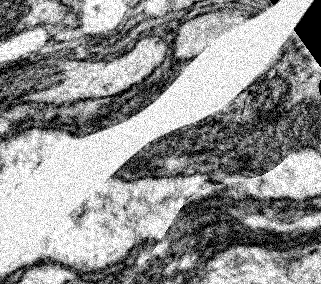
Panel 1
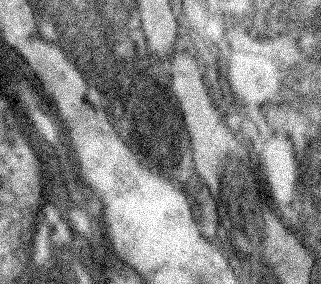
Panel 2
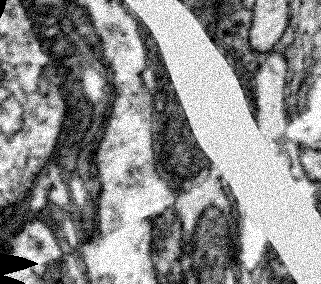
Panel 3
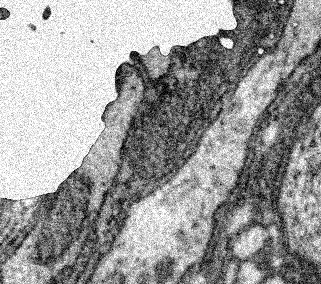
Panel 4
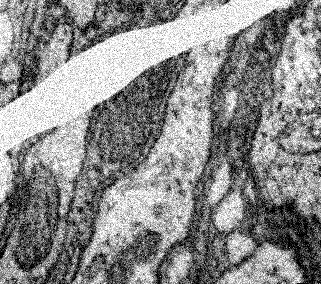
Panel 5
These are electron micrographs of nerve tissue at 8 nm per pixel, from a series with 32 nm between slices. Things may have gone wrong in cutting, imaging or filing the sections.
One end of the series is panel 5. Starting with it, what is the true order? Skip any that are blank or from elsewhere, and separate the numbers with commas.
5, 4, 3, 2, 1

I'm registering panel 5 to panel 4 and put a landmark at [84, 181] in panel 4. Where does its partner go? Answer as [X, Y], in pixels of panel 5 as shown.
[51, 166]

